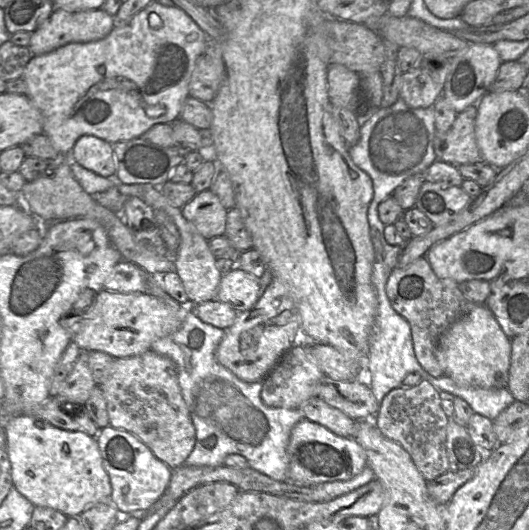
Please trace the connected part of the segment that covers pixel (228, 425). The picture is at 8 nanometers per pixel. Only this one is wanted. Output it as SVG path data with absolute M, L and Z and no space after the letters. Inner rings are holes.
M157 276L148 277L146 293L169 305L177 313L181 322L176 331L156 340L152 344L151 350L168 357L175 364L181 393L195 429L195 445L184 465L219 467L223 465L227 455L238 454L247 460L249 468L276 481L287 482L289 468L287 446L292 428L299 421L305 419L302 411L300 409L273 408L265 405L261 399L263 381L245 382L221 365L216 359L216 350L225 331L203 322L194 314L190 306L183 306L171 298L163 290L160 278Z

